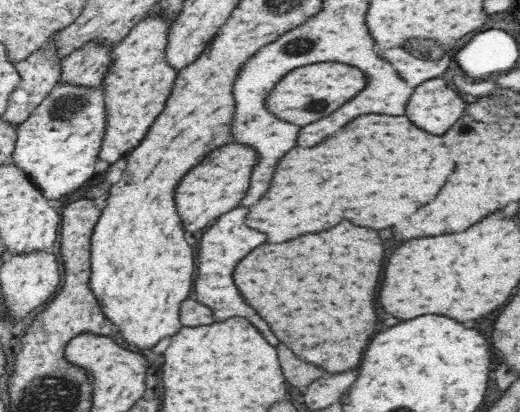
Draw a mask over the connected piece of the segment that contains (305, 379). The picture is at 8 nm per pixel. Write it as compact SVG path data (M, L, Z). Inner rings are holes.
M283 344L277 346L277 352L279 352L279 360L281 360L281 368L283 368L285 380L289 380L289 384L293 384L294 388L298 388L301 394L306 389L306 386L309 386L314 380L321 378L323 374L327 374L327 372L315 368L313 364L305 364L303 360L299 360Z

